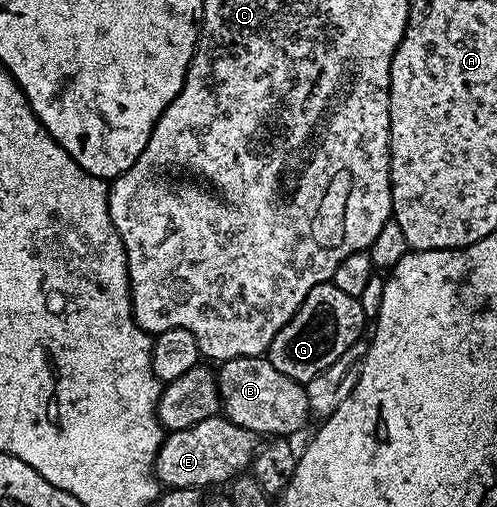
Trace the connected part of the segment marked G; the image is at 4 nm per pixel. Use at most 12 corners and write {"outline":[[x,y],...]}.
{"outline":[[320,283],[267,357],[314,379],[362,338],[360,299]]}

